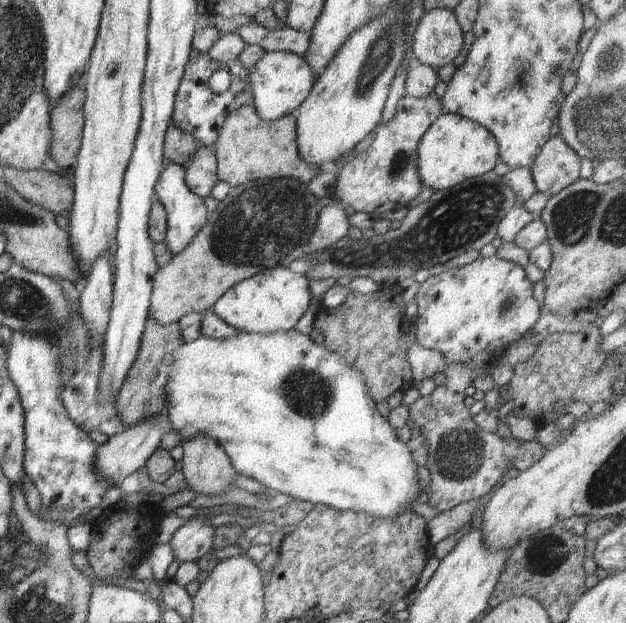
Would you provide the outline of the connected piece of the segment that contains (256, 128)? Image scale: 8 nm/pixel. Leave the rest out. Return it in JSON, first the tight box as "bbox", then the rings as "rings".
{"bbox":[213,105,320,188],"rings":[[[254,105],[242,106],[230,113],[221,127],[218,139],[213,145],[217,159],[217,179],[226,181],[231,188],[240,187],[246,182],[268,178],[290,178],[301,183],[311,181],[320,172],[318,166],[308,165],[300,156],[297,148],[297,119],[286,114],[275,120],[263,120]]]}

